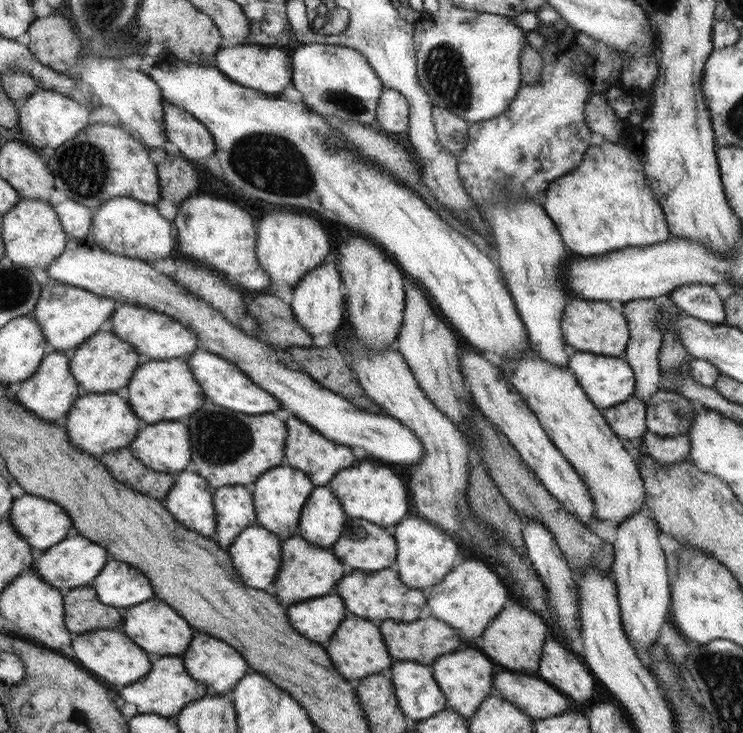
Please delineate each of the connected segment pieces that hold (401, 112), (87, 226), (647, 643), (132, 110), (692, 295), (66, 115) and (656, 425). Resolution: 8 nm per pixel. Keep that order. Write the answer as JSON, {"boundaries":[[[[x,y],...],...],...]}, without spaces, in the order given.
{"boundaries":[[[[384,88],[379,98],[375,126],[382,132],[393,135],[407,130],[410,124],[410,103],[400,91]]],[[[59,198],[53,203],[60,225],[67,232],[68,239],[83,239],[91,236],[94,209],[74,200]]],[[[642,513],[633,514],[629,520],[618,525],[613,543],[615,560],[609,577],[616,583],[619,605],[622,607],[623,629],[631,639],[632,646],[641,656],[646,656],[658,640],[660,628],[668,616],[670,588],[668,588],[668,568],[666,556],[658,544],[658,532]]],[[[85,55],[78,66],[81,71],[79,81],[86,82],[92,88],[94,99],[98,105],[110,106],[118,115],[119,125],[124,130],[132,131],[132,135],[146,146],[151,146],[160,155],[171,149],[167,142],[167,133],[163,123],[163,97],[159,83],[144,71],[131,70],[124,65],[122,57],[96,58]]],[[[686,285],[668,295],[679,310],[688,316],[714,324],[722,325],[726,322],[726,303],[713,285]]],[[[38,90],[19,108],[18,130],[22,134],[22,140],[36,148],[58,148],[87,128],[90,111],[91,106],[87,103],[76,102],[72,97],[51,90]]],[[[659,390],[647,400],[648,430],[660,436],[682,435],[691,428],[695,403],[674,390]]]]}

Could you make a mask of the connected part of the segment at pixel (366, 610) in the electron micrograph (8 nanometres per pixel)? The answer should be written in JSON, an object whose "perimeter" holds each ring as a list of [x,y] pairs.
{"perimeter":[[[394,568],[380,571],[348,571],[335,586],[334,592],[346,603],[348,612],[368,619],[379,625],[382,621],[400,620],[411,622],[418,620],[422,606],[426,606],[427,597],[422,590],[411,588],[402,581]]]}

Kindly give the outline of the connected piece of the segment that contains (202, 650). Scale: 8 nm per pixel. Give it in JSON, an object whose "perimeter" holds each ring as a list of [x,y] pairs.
{"perimeter":[[[196,634],[192,638],[192,644],[186,652],[181,655],[186,664],[188,674],[198,683],[206,685],[209,693],[215,695],[230,695],[239,682],[246,676],[246,670],[250,665],[239,652],[230,648],[226,642],[220,642],[218,638],[212,638],[208,634]]]}

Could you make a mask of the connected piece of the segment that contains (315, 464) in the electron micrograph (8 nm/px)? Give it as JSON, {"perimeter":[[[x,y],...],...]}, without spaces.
{"perimeter":[[[294,416],[289,417],[285,422],[287,425],[285,463],[298,470],[303,470],[311,477],[315,486],[327,486],[336,473],[350,468],[356,462],[356,456],[352,454],[351,447],[324,438],[324,435],[319,431],[312,430],[311,426]]]}

